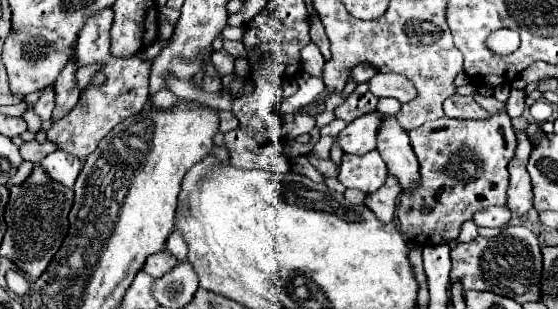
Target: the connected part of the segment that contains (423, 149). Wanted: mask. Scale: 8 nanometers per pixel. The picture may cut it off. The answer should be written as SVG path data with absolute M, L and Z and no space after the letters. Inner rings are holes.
M491 114L489 120L437 120L409 132L411 148L419 162L419 188L409 194L401 194L401 206L397 210L401 232L419 246L447 244L459 236L459 228L465 220L471 220L479 208L505 206L509 186L509 162L517 148L517 136L511 128L507 114ZM455 154L467 154L477 166L479 174L465 182L457 178L457 172L449 170L449 160Z

